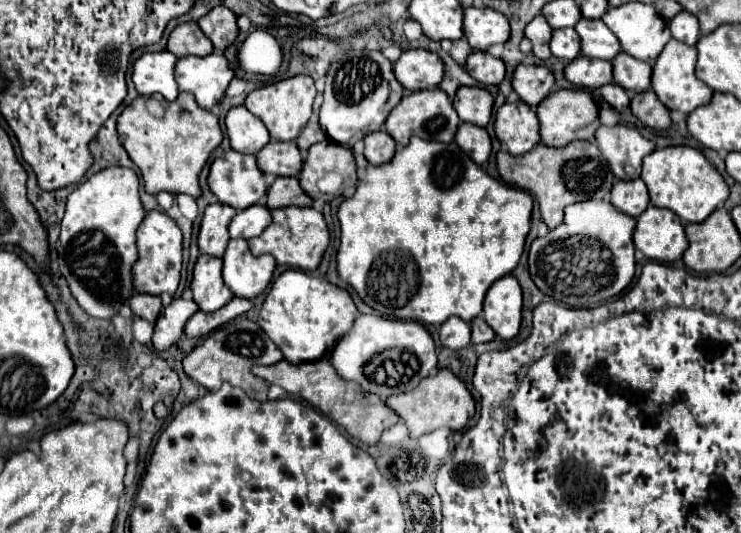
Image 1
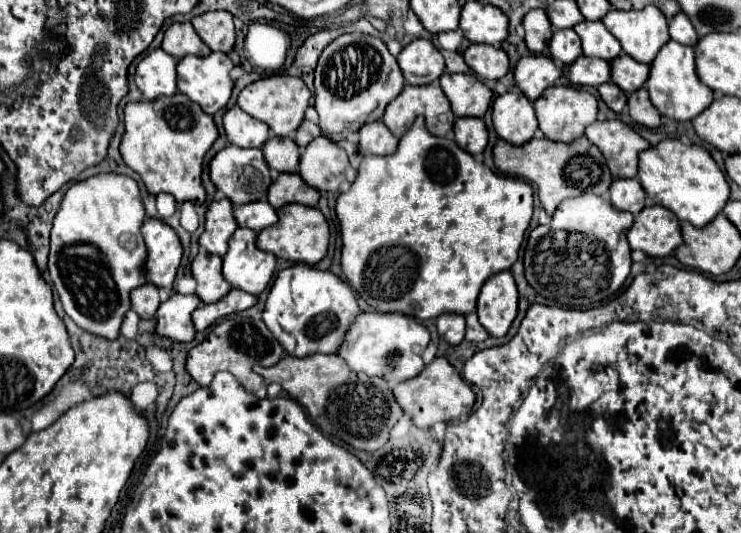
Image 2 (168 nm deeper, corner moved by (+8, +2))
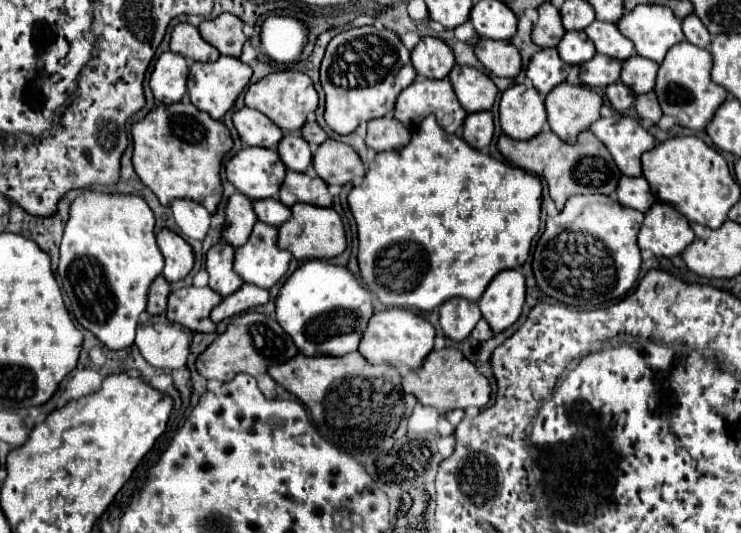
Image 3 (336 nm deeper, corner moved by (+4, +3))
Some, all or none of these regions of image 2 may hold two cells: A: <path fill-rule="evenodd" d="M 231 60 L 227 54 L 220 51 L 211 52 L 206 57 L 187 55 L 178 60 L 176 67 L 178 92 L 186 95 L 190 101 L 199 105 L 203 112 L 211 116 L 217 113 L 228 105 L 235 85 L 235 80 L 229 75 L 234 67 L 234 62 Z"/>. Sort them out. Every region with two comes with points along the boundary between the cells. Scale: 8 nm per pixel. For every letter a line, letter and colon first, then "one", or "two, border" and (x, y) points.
A: one

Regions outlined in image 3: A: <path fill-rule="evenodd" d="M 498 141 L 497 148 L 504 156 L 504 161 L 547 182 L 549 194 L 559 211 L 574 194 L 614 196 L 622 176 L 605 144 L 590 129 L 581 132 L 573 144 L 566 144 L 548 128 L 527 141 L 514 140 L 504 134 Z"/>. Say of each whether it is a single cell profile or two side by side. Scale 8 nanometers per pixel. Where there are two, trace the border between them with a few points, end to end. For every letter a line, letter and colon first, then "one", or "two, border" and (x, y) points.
A: one

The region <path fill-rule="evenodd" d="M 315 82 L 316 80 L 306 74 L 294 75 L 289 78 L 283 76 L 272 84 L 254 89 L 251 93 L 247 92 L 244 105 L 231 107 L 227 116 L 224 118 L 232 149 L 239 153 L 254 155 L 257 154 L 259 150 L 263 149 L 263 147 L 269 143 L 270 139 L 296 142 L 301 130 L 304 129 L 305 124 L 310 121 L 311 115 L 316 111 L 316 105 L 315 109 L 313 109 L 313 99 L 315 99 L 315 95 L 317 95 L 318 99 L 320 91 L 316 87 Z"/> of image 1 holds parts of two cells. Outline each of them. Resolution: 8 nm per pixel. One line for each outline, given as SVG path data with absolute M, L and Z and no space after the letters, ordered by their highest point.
M306 74L294 75L289 78L283 76L272 84L254 89L251 93L247 92L244 107L259 117L260 121L263 121L272 140L296 142L301 130L316 111L316 105L313 109L313 99L315 99L315 95L318 99L320 91L315 82L316 80Z
M244 105L231 107L224 120L230 145L239 153L257 154L271 139L263 121Z

